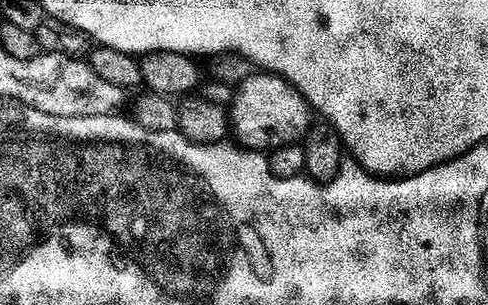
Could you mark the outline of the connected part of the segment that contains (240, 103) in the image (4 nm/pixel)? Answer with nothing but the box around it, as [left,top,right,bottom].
[226,70,314,150]

